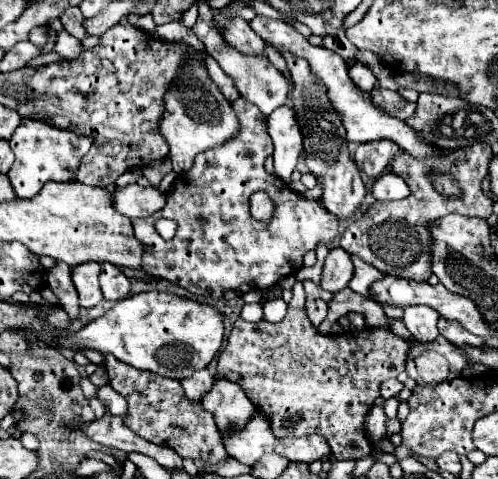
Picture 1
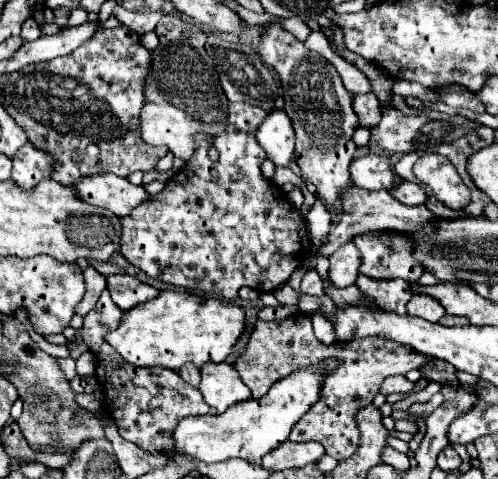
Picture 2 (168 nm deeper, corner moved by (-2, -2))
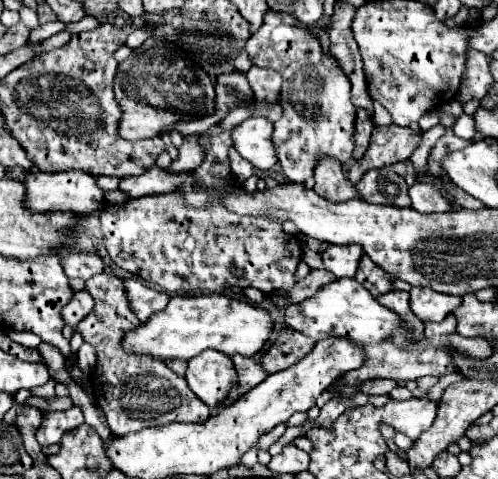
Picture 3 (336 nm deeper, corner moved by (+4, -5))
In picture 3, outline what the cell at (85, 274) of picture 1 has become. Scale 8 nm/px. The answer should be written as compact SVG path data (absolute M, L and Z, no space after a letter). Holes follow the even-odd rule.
M80 290L74 294L74 298L62 308L62 318L66 324L70 324L72 328L92 310L94 300L90 298L88 290Z

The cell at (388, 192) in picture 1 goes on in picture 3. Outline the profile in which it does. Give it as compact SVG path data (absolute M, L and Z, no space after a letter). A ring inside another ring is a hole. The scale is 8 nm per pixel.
M416 182L410 190L408 190L408 196L412 200L412 208L416 212L422 212L422 214L430 214L430 212L448 212L452 210L452 206L440 196L440 192L430 186L430 184L420 184Z

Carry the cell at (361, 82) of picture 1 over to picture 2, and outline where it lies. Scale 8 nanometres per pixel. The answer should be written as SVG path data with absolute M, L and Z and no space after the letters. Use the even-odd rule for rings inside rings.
M364 93L364 95L356 95L356 113L360 117L360 125L362 127L376 127L380 123L380 103L376 99L374 93Z

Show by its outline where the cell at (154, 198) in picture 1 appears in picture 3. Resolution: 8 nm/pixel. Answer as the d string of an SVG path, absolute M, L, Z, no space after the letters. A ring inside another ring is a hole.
M32 170L30 176L24 180L24 186L26 186L26 206L34 212L72 210L72 212L80 212L80 214L90 214L90 212L98 212L106 206L106 192L98 186L96 176L86 174L82 170L54 172L54 174Z

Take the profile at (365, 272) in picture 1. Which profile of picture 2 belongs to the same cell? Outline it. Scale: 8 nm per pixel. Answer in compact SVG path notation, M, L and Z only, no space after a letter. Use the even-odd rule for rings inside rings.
M360 275L356 285L364 295L372 295L372 299L380 303L380 307L388 307L388 311L396 311L398 315L406 313L406 303L412 297L410 283L406 279L376 283L376 279L368 279L366 275Z

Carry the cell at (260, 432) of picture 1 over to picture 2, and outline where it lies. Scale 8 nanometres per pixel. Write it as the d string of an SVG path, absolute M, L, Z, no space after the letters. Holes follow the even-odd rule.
M324 359L312 363L310 367L302 367L288 377L282 377L270 391L260 399L240 401L222 415L208 415L208 417L186 417L180 419L172 431L174 449L166 453L168 459L176 455L184 455L190 459L198 459L204 463L218 463L228 461L232 457L240 457L248 463L260 463L260 459L284 443L296 425L296 421L320 399L320 389L326 377L340 365L338 359Z

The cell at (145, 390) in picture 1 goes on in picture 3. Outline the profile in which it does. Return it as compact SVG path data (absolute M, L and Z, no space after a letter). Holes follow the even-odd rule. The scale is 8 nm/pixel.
M102 272L86 280L86 290L92 294L96 304L92 312L76 326L76 330L82 334L84 342L96 348L98 362L94 379L91 379L93 396L104 410L112 434L122 436L166 422L204 422L210 416L210 410L190 392L184 378L176 376L164 362L150 356L128 354L120 348L120 338L140 324L128 306L122 280Z

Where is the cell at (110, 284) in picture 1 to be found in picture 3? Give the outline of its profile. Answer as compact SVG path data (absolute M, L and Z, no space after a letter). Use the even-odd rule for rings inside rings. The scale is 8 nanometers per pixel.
M126 278L122 282L126 286L126 296L130 298L130 308L134 310L134 314L138 316L140 322L146 322L154 312L164 310L170 300L168 294L162 294L154 288L148 288L148 286L140 284L138 280Z

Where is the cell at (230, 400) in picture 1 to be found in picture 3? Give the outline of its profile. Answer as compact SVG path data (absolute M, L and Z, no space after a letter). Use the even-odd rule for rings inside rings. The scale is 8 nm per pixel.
M206 350L188 362L186 382L190 390L208 406L218 408L228 398L234 386L238 386L238 374L228 356Z

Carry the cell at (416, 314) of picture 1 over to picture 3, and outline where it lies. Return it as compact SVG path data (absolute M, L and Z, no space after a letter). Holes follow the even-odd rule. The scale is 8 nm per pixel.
M412 288L410 290L410 308L422 322L440 322L444 320L458 304L460 296L438 294L430 288Z

